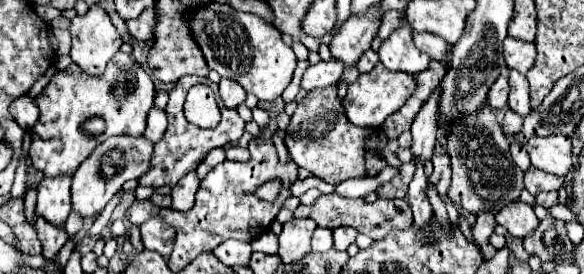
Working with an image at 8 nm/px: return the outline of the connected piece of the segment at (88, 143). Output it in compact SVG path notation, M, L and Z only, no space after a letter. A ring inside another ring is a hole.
M117 52L111 62L107 64L105 72L101 76L89 76L85 74L77 64L71 64L67 70L55 72L55 76L49 80L49 84L41 90L41 94L35 98L39 108L39 120L31 130L31 160L37 170L41 170L47 178L57 176L73 176L73 172L79 168L79 164L89 158L89 154L107 138L111 136L141 136L145 132L147 124L147 112L153 108L155 88L149 74L129 56L123 52ZM101 118L103 126L95 126L93 120Z

